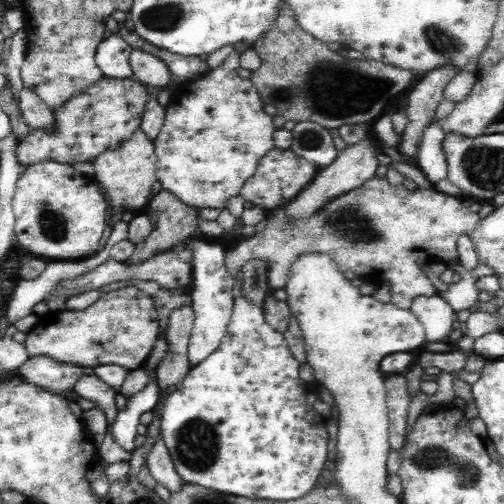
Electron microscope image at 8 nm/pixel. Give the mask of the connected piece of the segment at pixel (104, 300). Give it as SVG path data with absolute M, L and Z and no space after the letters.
M137 286L120 288L108 294L101 294L94 304L84 310L64 310L48 312L39 317L38 324L27 333L23 343L28 358L33 356L49 356L59 363L70 363L81 367L97 367L105 364L116 364L129 371L142 367L151 352L158 336L158 312L152 297Z

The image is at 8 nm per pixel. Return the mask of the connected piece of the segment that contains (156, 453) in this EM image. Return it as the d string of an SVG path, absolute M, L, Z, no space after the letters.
M161 432L158 434L158 440L154 440L154 448L150 450L146 463L154 480L160 486L168 488L170 493L178 492L178 488L182 488L182 477L173 465L168 449L161 439Z

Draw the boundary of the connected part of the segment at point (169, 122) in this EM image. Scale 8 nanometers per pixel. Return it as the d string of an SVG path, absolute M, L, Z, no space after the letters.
M234 50L224 59L222 65L214 68L214 70L208 72L203 77L199 77L198 80L185 81L184 83L177 84L170 102L165 106L165 118L161 132L156 137L156 141L154 141L156 156L158 158L155 176L158 178L158 182L162 184L163 190L172 192L183 204L193 207L196 210L205 208L225 209L226 202L230 198L240 195L240 191L244 187L246 180L256 172L260 158L275 147L273 136L274 132L276 132L276 127L272 123L273 116L268 115L264 111L264 103L257 93L257 88L247 78L240 77L236 74L235 69L239 66L240 55L238 51Z

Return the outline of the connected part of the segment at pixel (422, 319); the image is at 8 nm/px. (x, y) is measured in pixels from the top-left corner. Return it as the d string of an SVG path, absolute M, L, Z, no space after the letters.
M416 296L409 311L417 316L428 342L446 342L452 332L455 310L443 299L435 296Z

